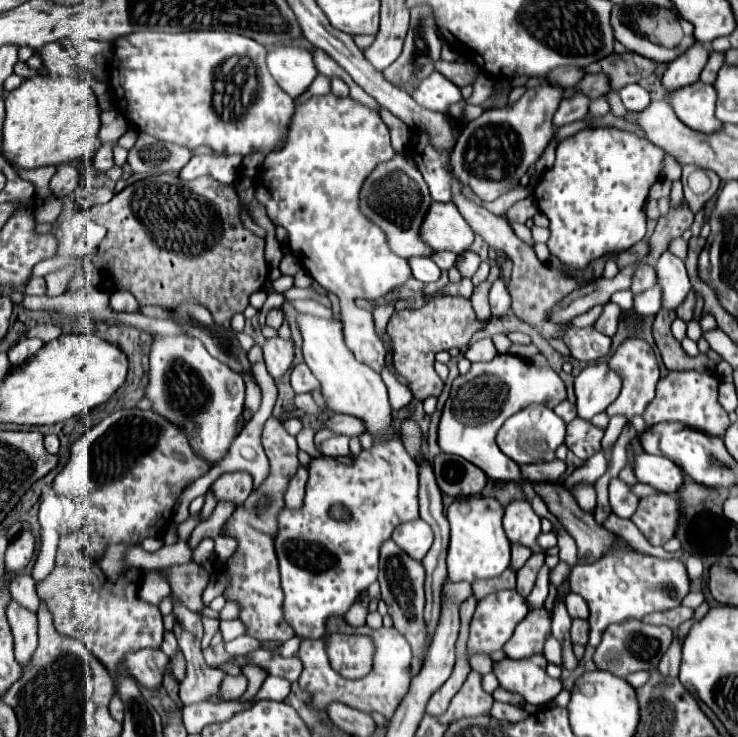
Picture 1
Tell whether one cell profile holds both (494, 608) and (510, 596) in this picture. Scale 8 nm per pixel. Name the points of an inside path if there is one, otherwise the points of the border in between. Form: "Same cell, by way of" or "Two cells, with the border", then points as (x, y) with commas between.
Same cell, by way of (504, 602)

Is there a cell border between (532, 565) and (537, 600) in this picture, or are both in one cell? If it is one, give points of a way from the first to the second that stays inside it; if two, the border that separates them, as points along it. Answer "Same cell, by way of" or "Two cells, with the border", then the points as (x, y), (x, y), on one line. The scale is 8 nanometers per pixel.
Two cells, with the border (527, 600), (528, 595), (530, 595), (532, 589), (534, 588), (539, 570), (545, 565)

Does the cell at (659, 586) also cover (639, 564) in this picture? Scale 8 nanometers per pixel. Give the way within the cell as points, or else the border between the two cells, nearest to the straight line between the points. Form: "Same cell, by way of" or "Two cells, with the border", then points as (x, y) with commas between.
Same cell, by way of (647, 575)

